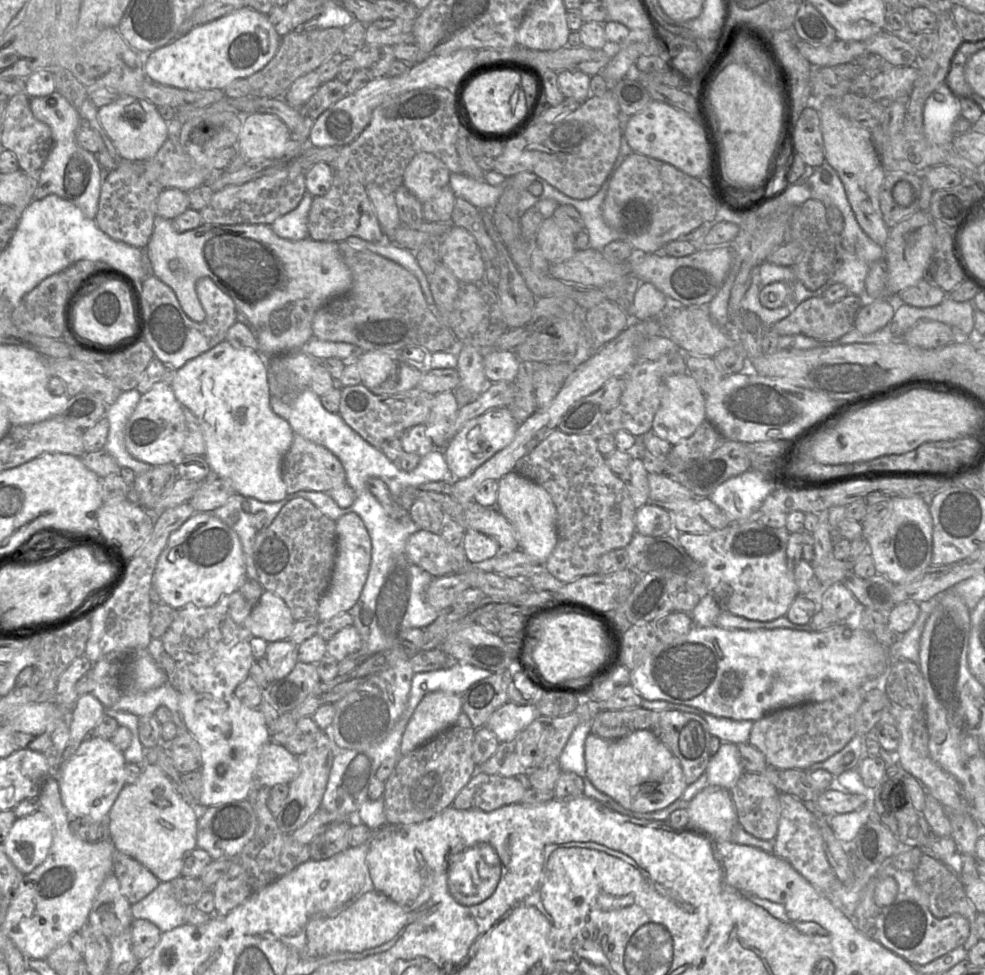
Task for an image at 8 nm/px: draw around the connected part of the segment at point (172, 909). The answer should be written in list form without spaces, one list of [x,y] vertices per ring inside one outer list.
[[[160,882],[145,898],[131,906],[133,919],[153,923],[162,933],[185,924],[185,908],[174,897],[171,882]]]

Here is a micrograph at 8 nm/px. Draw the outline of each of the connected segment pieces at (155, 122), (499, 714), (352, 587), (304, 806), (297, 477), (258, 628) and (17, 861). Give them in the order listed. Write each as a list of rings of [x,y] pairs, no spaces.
[[[120,95],[113,103],[98,108],[99,122],[115,149],[127,161],[153,158],[168,139],[168,125],[153,103],[132,96]]]
[[[507,702],[491,714],[485,726],[494,732],[500,743],[509,742],[538,717],[535,704]]]
[[[348,513],[336,521],[337,556],[330,586],[319,601],[317,618],[329,620],[348,612],[358,601],[366,583],[371,563],[371,538],[364,522],[355,513]]]
[[[325,731],[320,732],[320,737],[313,749],[297,756],[299,763],[298,775],[288,784],[289,793],[284,800],[279,813],[275,816],[279,829],[292,834],[301,828],[321,807],[321,801],[327,787],[329,774],[333,765],[334,752]]]
[[[296,433],[282,460],[281,475],[289,495],[298,491],[327,492],[347,485],[346,473],[340,460],[324,446]]]
[[[263,591],[249,616],[252,637],[267,643],[289,639],[295,620],[285,602],[269,591]]]
[[[38,810],[15,821],[3,847],[13,865],[26,875],[46,860],[52,842],[51,821]]]

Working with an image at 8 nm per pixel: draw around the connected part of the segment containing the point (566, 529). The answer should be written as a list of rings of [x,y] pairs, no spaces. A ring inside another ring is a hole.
[[[556,429],[541,441],[530,453],[519,459],[515,465],[514,471],[542,486],[550,494],[555,504],[557,510],[557,545],[545,563],[545,570],[562,583],[569,583],[584,576],[597,574],[597,564],[601,556],[613,550],[626,548],[631,542],[636,533],[635,516],[637,509],[635,508],[622,480],[608,467],[605,456],[598,450],[597,439],[591,434],[566,434]]]

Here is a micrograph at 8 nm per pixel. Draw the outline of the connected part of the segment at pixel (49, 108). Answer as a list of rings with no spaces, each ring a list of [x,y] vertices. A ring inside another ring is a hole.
[[[56,91],[48,96],[30,98],[30,109],[38,120],[49,126],[54,141],[51,152],[40,171],[33,200],[54,194],[76,205],[87,218],[95,219],[103,170],[96,155],[80,147],[76,141],[76,131],[82,122],[79,113]]]

